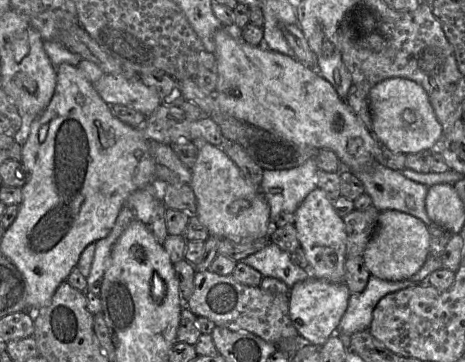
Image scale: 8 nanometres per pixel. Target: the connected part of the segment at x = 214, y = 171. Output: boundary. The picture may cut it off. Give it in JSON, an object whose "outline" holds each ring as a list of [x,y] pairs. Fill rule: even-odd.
{"outline":[[[203,139],[192,141],[198,148],[198,156],[191,169],[192,179],[190,186],[194,191],[197,202],[196,216],[207,228],[209,235],[225,238],[261,238],[269,237],[272,222],[270,220],[270,208],[260,188],[248,183],[225,151]]]}

